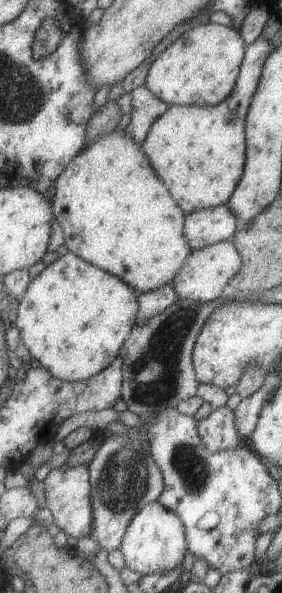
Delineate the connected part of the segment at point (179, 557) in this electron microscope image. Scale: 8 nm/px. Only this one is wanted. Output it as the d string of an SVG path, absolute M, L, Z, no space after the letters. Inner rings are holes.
M157 501L137 507L131 522L125 529L119 548L124 558L124 566L142 575L169 572L181 566L187 543L181 519Z

